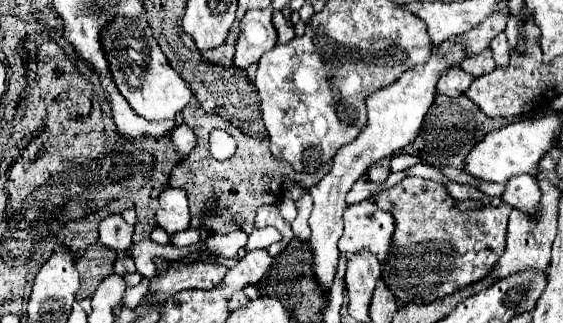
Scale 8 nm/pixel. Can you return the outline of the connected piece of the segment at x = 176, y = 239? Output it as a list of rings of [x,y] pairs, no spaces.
[[[189,227],[181,233],[171,235],[171,245],[175,245],[175,247],[191,247],[197,241],[199,241],[199,229],[197,227]]]

